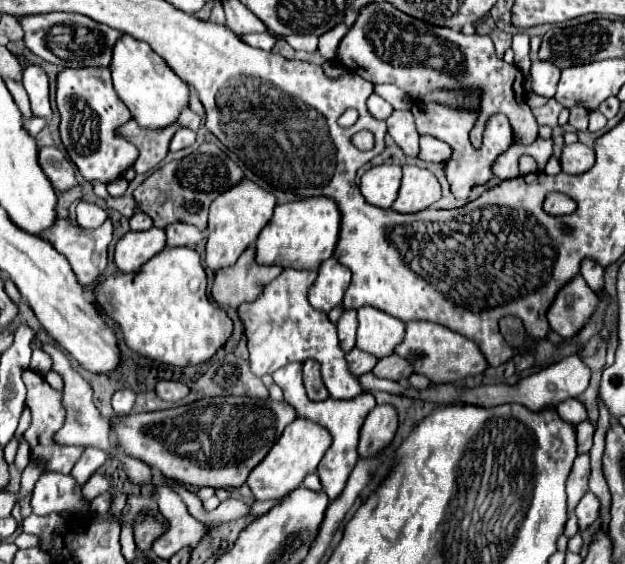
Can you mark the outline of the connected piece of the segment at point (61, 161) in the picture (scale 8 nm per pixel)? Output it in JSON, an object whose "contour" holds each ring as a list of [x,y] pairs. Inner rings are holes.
{"contour":[[[55,146],[41,148],[41,168],[45,170],[47,178],[51,180],[57,192],[67,192],[79,184],[71,160],[65,154],[61,154],[61,150],[57,150]]]}

